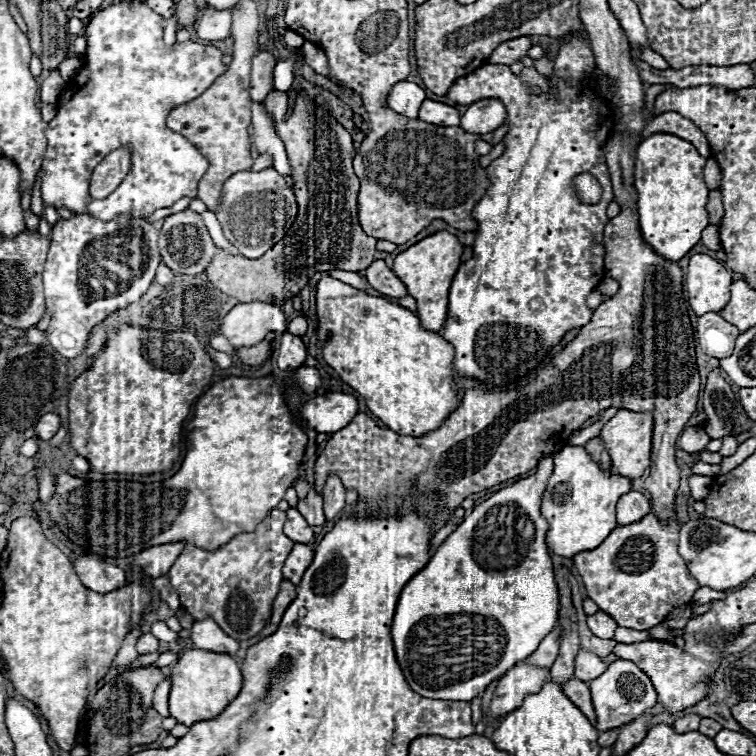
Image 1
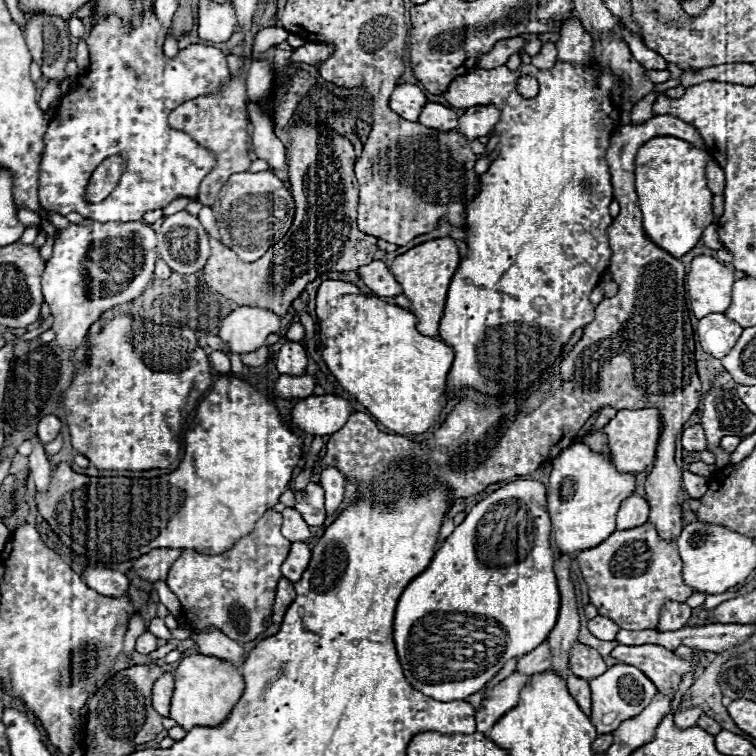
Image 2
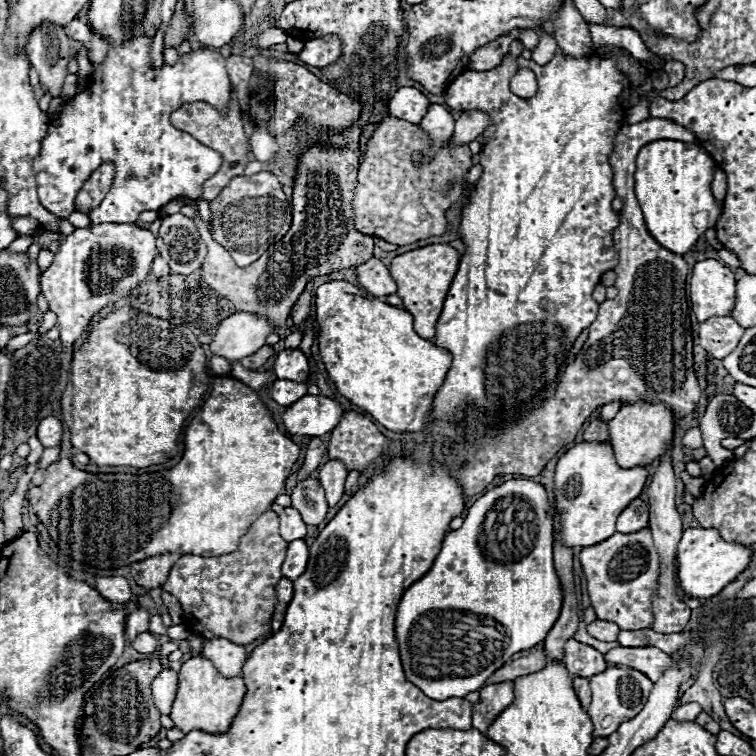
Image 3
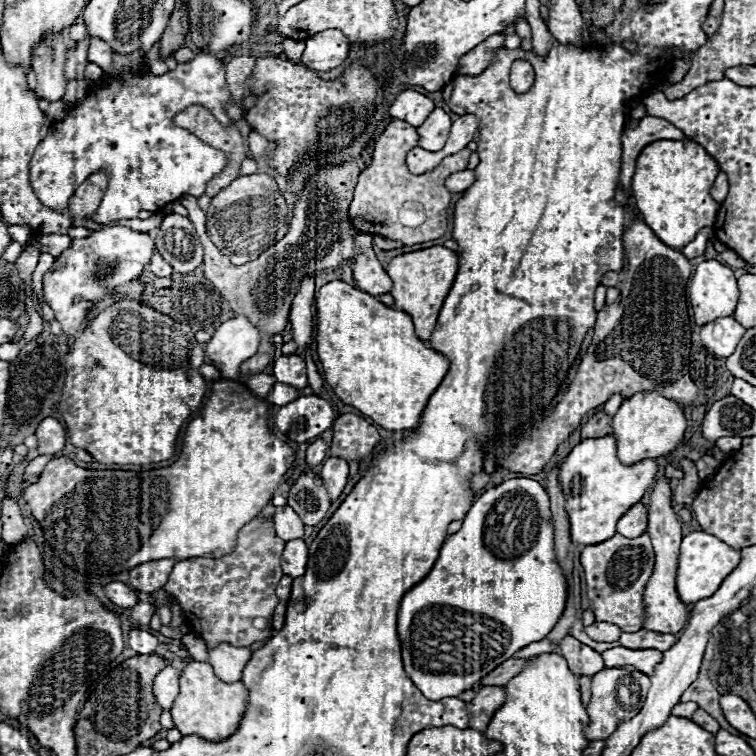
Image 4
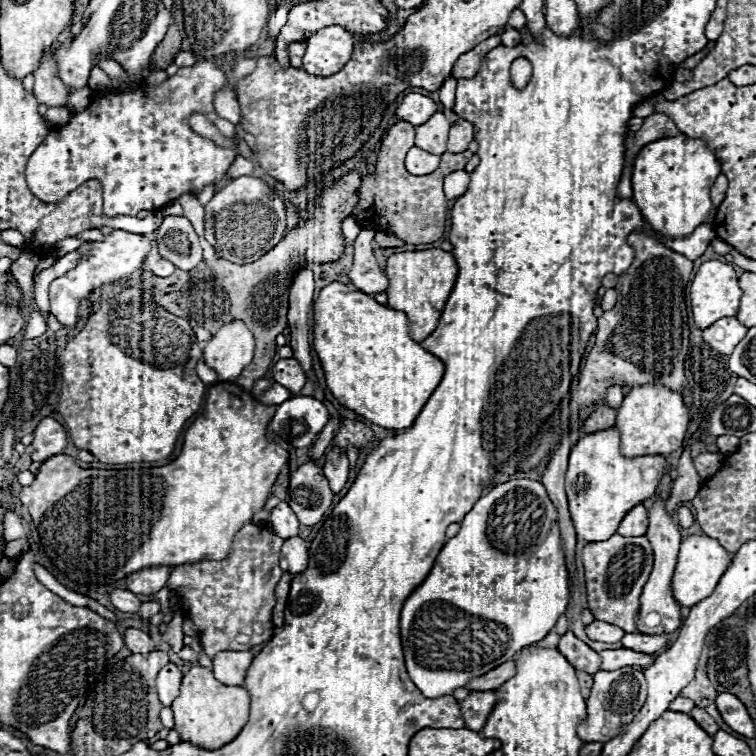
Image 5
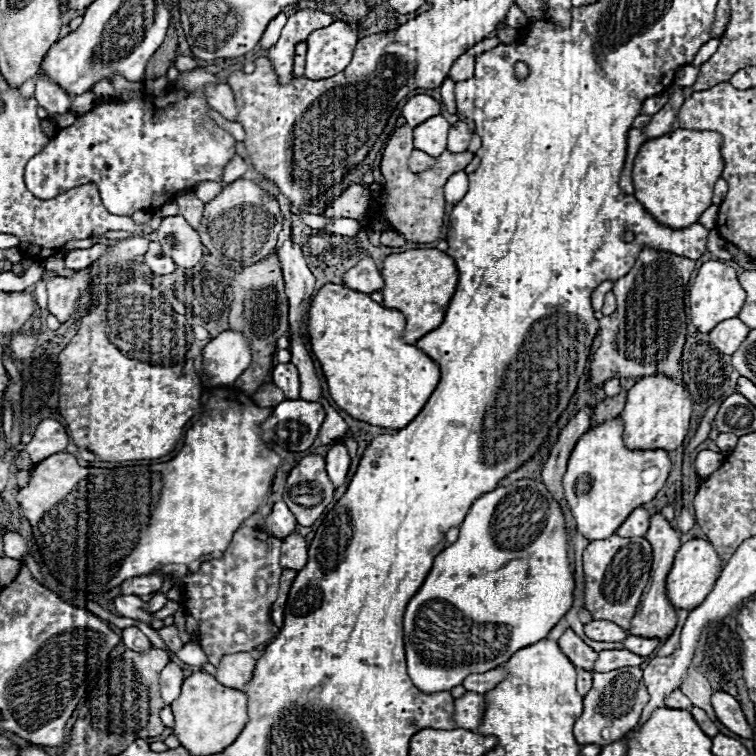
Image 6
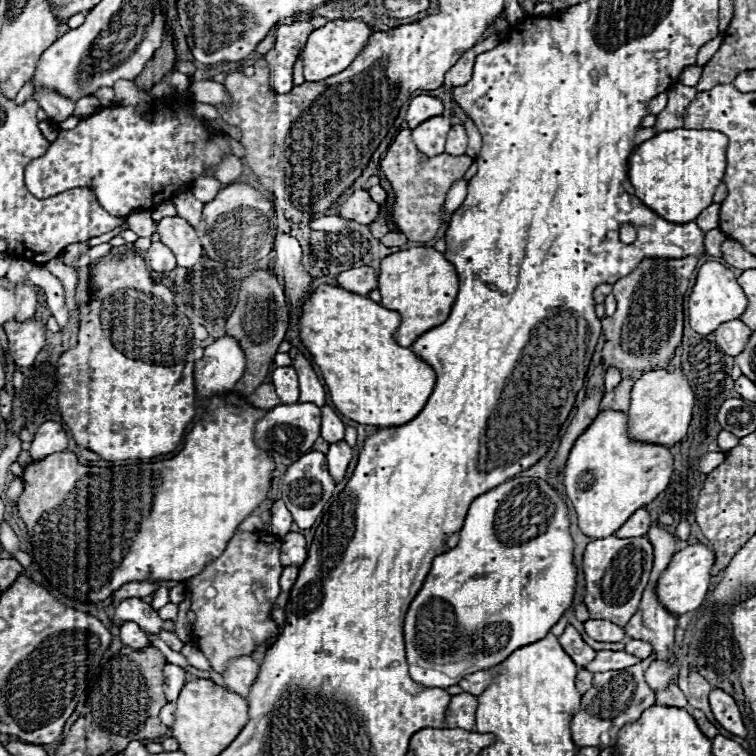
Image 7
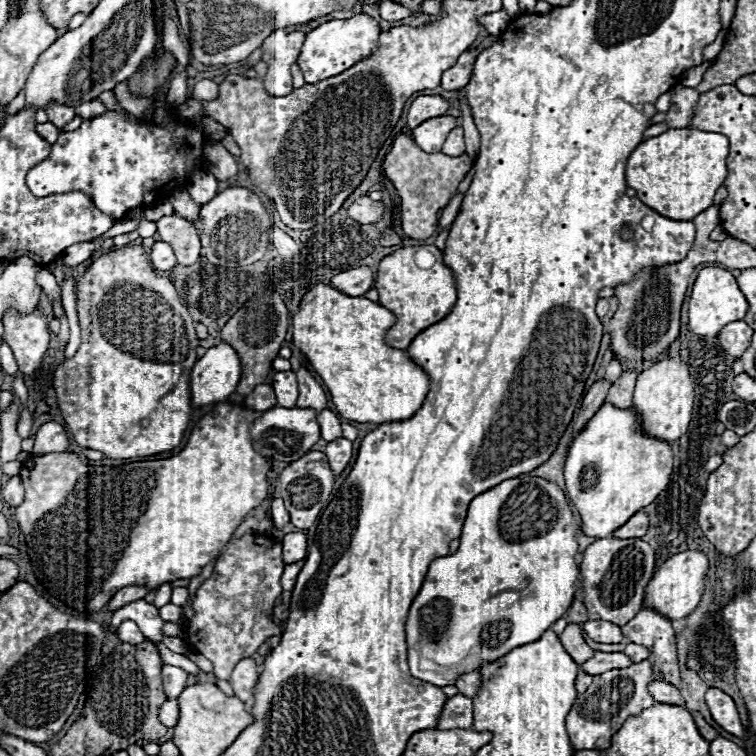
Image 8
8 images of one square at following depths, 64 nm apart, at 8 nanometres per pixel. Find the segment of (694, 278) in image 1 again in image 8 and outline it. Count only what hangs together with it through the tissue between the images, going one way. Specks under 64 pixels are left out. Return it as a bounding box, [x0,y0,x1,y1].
[690,266,748,336]

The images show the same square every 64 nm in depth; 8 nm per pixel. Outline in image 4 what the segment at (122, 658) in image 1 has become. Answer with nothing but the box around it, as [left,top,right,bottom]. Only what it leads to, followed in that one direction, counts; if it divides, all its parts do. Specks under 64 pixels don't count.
[132,602,156,628]

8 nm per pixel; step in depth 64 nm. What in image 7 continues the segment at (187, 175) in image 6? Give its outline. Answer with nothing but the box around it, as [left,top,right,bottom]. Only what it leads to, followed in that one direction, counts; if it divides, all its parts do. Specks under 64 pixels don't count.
[26,100,230,216]

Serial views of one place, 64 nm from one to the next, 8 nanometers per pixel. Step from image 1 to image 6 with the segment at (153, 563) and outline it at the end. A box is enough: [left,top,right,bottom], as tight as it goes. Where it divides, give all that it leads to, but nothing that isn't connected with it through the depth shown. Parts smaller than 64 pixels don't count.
[120,574,166,594]

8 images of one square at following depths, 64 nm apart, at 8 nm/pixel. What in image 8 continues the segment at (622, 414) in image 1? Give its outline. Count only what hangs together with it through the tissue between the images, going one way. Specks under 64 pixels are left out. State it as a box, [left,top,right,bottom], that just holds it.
[634,356,694,442]

